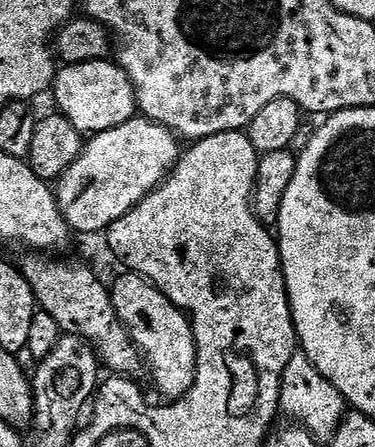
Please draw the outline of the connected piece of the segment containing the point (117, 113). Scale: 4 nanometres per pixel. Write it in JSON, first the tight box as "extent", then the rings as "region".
{"extent":[51,61,138,136],"region":[[[116,61],[80,62],[74,66],[65,64],[58,69],[51,87],[51,95],[57,101],[56,109],[75,124],[83,136],[92,136],[127,124],[138,113],[137,93],[123,68]]]}

